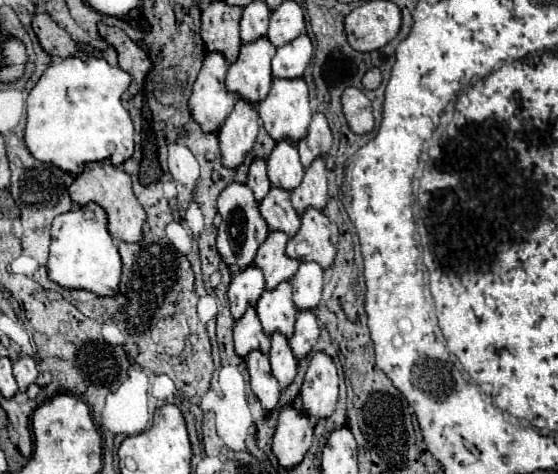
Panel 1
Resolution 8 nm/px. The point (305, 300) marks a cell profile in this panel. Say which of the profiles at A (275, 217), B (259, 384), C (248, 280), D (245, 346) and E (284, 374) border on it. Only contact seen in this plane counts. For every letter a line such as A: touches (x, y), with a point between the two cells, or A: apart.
A: apart
B: apart
C: apart
D: apart
E: apart

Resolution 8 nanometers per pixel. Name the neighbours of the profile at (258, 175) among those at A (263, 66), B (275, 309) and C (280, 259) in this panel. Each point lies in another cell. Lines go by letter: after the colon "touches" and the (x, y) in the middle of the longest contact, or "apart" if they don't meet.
A: apart
B: apart
C: apart

